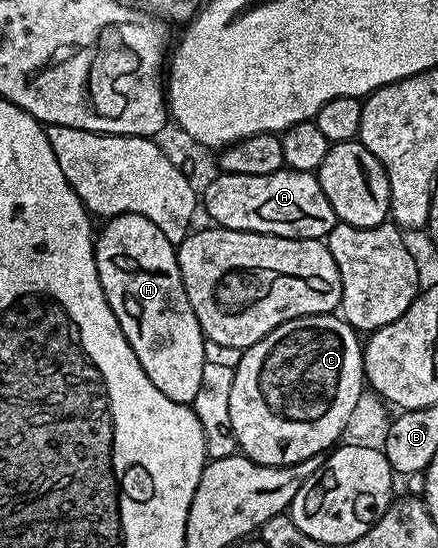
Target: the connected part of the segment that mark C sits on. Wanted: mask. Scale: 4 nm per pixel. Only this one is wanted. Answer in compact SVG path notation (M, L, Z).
M330 313L328 315L308 315L287 321L275 329L271 329L271 333L267 333L267 337L263 337L255 345L244 348L240 352L241 360L233 367L233 384L231 385L231 429L237 438L240 454L259 465L271 465L272 467L290 467L307 461L307 457L325 455L340 440L351 413L354 412L355 403L367 387L365 366L361 356L363 343L360 338L358 340L357 338L359 338L358 332L350 323L346 323L340 314Z

